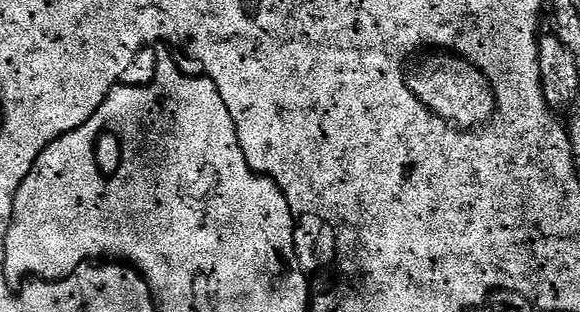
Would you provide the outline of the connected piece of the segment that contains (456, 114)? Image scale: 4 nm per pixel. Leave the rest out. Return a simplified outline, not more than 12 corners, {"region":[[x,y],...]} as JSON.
{"region":[[456,55],[423,62],[410,91],[442,121],[480,126],[484,72]]}

